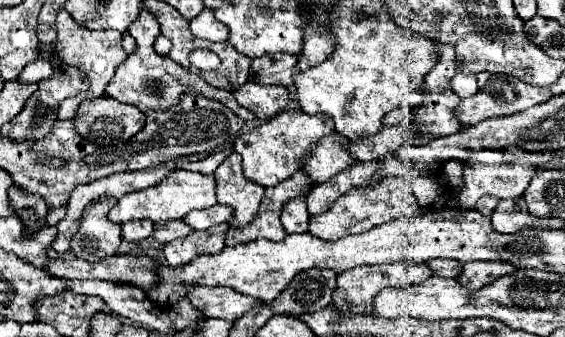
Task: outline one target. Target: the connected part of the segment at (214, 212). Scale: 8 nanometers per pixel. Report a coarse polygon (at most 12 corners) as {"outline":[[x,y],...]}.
{"outline":[[215,205],[191,211],[183,221],[193,229],[209,229],[231,217],[231,207]]}

